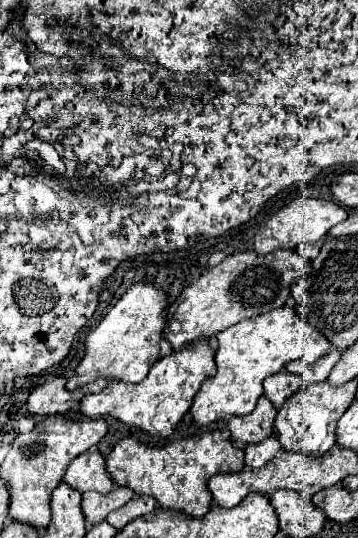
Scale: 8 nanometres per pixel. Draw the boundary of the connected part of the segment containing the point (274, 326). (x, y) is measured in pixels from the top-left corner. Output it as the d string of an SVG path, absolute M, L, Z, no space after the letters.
M277 308L267 312L265 316L257 316L253 320L241 320L231 328L217 334L219 348L215 352L217 374L215 378L205 380L193 404L189 408L195 426L205 428L215 420L223 420L225 416L245 416L255 408L257 398L263 394L263 380L271 374L283 370L283 366L291 360L303 358L313 362L325 356L331 348L325 336L321 336L313 326L301 320L295 314L295 308Z

